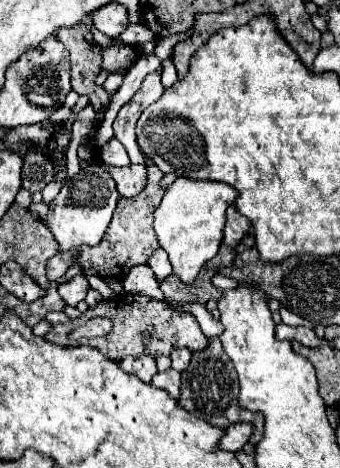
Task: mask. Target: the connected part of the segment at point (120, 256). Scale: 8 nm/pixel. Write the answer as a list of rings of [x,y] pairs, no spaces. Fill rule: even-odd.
[[[149,166],[147,174],[149,174],[147,188],[139,196],[127,198],[127,200],[119,198],[117,208],[113,212],[113,220],[109,224],[109,230],[105,232],[103,242],[99,246],[85,246],[85,248],[69,250],[69,254],[55,254],[47,262],[49,280],[59,280],[73,264],[79,264],[85,276],[101,276],[105,280],[123,282],[123,278],[131,272],[133,266],[149,264],[149,258],[153,256],[153,252],[159,250],[159,242],[153,232],[153,212],[165,194],[165,188],[161,186],[161,180],[165,174],[157,166]]]

